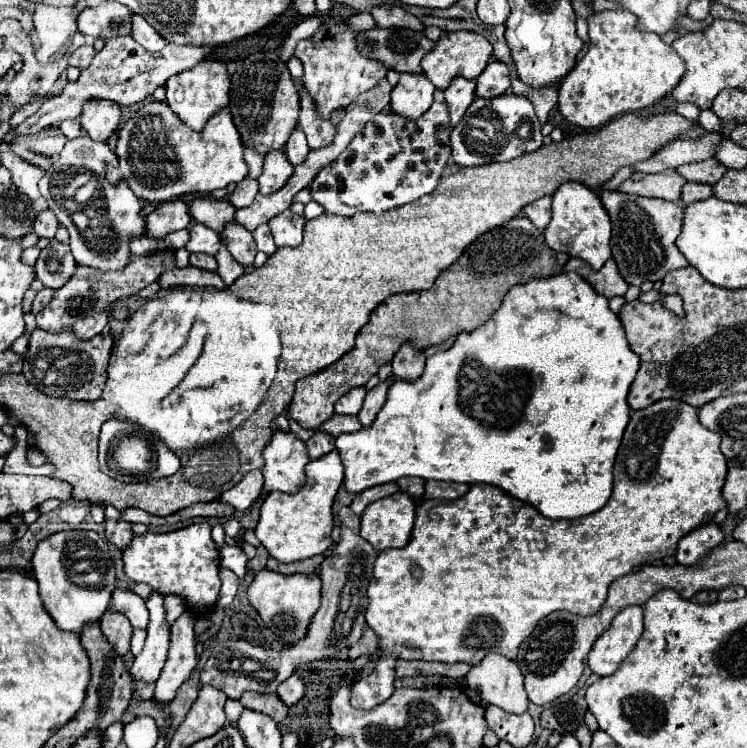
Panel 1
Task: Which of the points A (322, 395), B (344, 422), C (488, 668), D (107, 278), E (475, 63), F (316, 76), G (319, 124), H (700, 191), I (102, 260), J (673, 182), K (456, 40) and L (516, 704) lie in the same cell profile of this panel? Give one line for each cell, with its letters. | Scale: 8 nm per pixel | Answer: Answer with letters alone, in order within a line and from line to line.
A
B
C L
D
E K
F
G
H
I
J

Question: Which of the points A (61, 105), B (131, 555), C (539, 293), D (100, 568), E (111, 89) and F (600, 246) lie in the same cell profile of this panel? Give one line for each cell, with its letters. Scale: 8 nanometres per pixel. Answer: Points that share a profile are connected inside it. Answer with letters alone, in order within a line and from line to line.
A E
B
C
D
F

